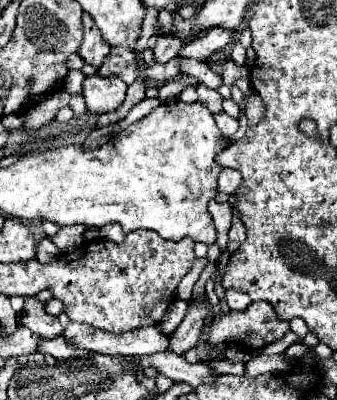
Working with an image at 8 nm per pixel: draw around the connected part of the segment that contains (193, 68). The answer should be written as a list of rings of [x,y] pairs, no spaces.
[[[182,60],[180,62],[180,70],[182,74],[188,74],[188,76],[194,76],[198,78],[202,84],[206,84],[208,88],[214,88],[218,90],[220,84],[222,84],[222,76],[214,70],[210,70],[204,62],[200,60]]]

